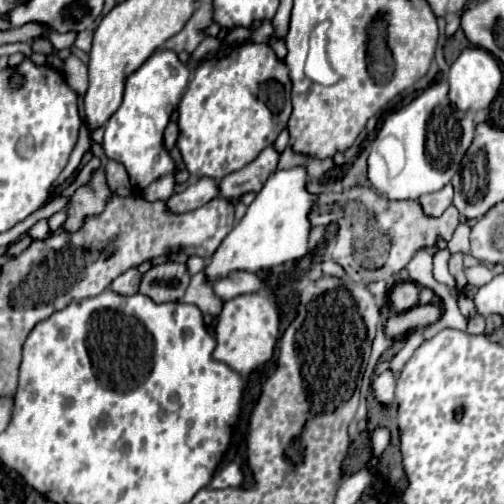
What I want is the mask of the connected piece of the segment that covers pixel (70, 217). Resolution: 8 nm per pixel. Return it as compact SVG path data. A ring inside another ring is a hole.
M100 166L90 176L90 180L84 186L80 186L68 200L68 204L64 208L66 222L62 224L62 230L78 232L88 216L98 216L104 210L104 206L108 204L110 198L112 198L112 192L106 182L106 170L104 170L104 166Z

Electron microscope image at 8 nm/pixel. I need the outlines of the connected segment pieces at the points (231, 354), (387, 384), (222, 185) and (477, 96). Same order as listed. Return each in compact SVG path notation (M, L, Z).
M240 294L224 300L216 320L216 348L212 352L214 360L228 364L240 376L248 376L272 358L276 340L280 336L280 314L266 296Z
M386 370L380 376L376 376L376 380L372 382L372 390L378 402L392 404L396 392L396 376L392 374L392 370Z
M268 146L254 162L246 164L238 172L232 172L232 174L224 176L218 182L220 196L224 196L228 200L234 200L234 198L240 198L246 192L260 192L264 182L276 170L276 162L278 162L278 154L272 146Z
M468 46L450 68L450 100L456 104L458 110L478 112L478 110L488 108L492 104L492 100L496 98L500 84L502 84L500 64L484 48Z

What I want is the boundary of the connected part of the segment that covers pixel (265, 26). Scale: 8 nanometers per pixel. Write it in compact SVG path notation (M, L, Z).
M262 20L262 24L254 30L252 40L254 40L254 42L268 42L268 38L272 36L272 32L274 32L272 22L270 22L270 20Z

